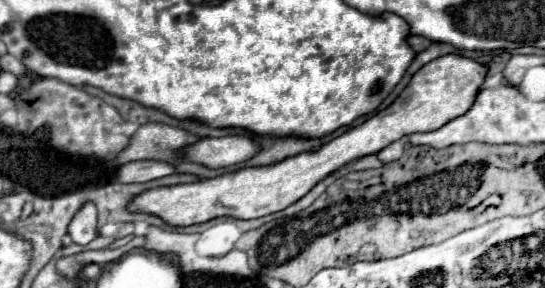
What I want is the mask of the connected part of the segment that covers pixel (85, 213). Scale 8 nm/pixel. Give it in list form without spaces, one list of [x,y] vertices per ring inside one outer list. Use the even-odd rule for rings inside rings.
[[[92,202],[84,204],[72,218],[68,226],[68,234],[72,242],[86,246],[98,236],[98,226],[96,226],[96,206]]]

